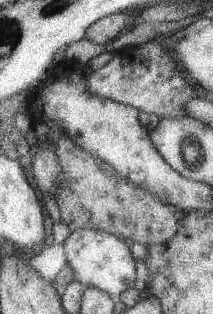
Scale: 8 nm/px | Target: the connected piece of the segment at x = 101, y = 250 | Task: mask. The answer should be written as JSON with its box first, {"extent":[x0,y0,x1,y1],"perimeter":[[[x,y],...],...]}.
{"extent":[64,229,138,297],"perimeter":[[[79,229],[71,232],[64,244],[68,253],[68,264],[75,275],[74,279],[90,288],[101,289],[113,297],[121,296],[124,291],[134,286],[138,260],[122,238],[107,231]]]}

